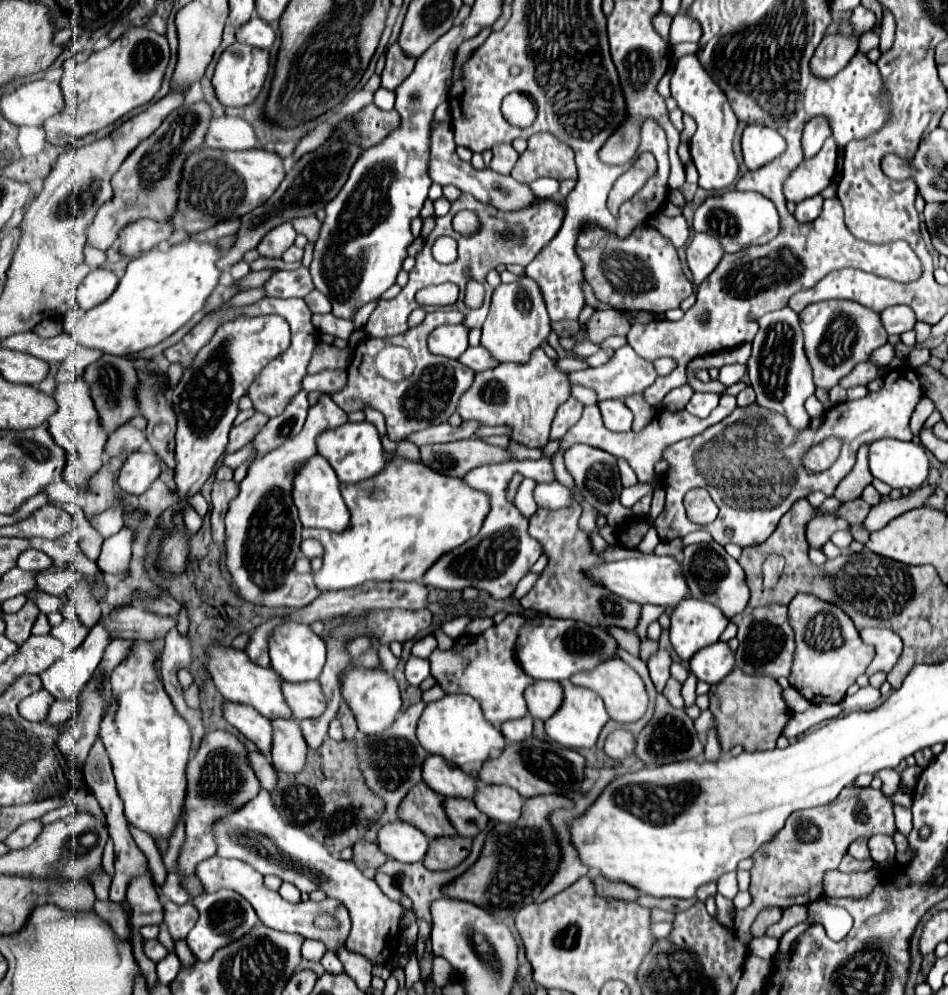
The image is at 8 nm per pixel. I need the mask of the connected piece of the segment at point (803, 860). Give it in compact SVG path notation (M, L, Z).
M845 788L837 800L821 806L795 812L789 816L785 826L773 836L769 844L763 844L755 854L755 866L751 868L751 894L753 902L745 910L737 910L735 916L735 934L749 946L751 942L751 924L755 916L769 906L789 908L793 904L809 904L823 896L821 880L827 870L835 870L841 858L847 854L851 842L859 836L871 838L875 834L895 834L893 820L893 802L883 796L881 790L873 788Z

